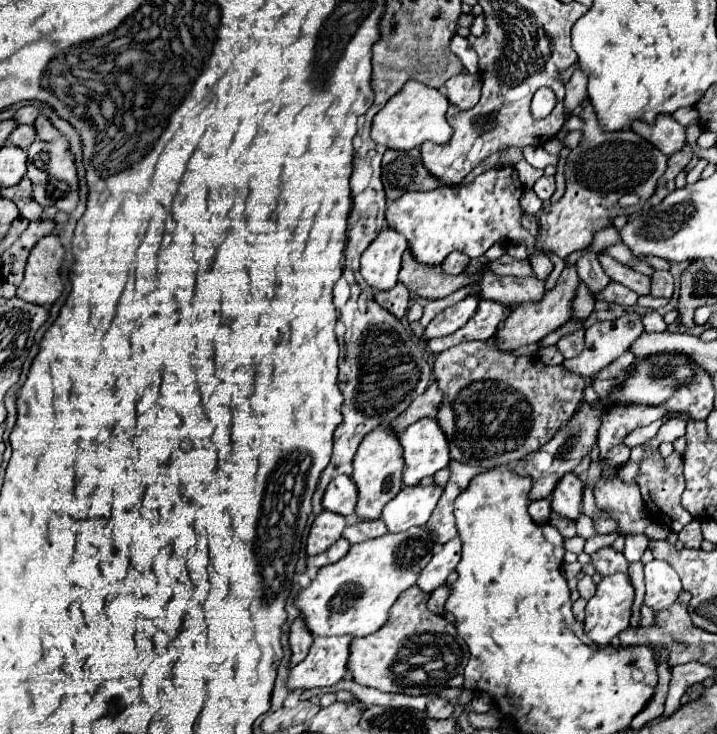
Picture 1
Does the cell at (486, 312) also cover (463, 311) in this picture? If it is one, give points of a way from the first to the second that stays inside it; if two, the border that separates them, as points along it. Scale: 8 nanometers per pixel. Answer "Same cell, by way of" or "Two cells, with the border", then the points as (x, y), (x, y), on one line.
Two cells, with the border (428, 342), (434, 338), (451, 335), (451, 333), (463, 327), (477, 312), (480, 298)

